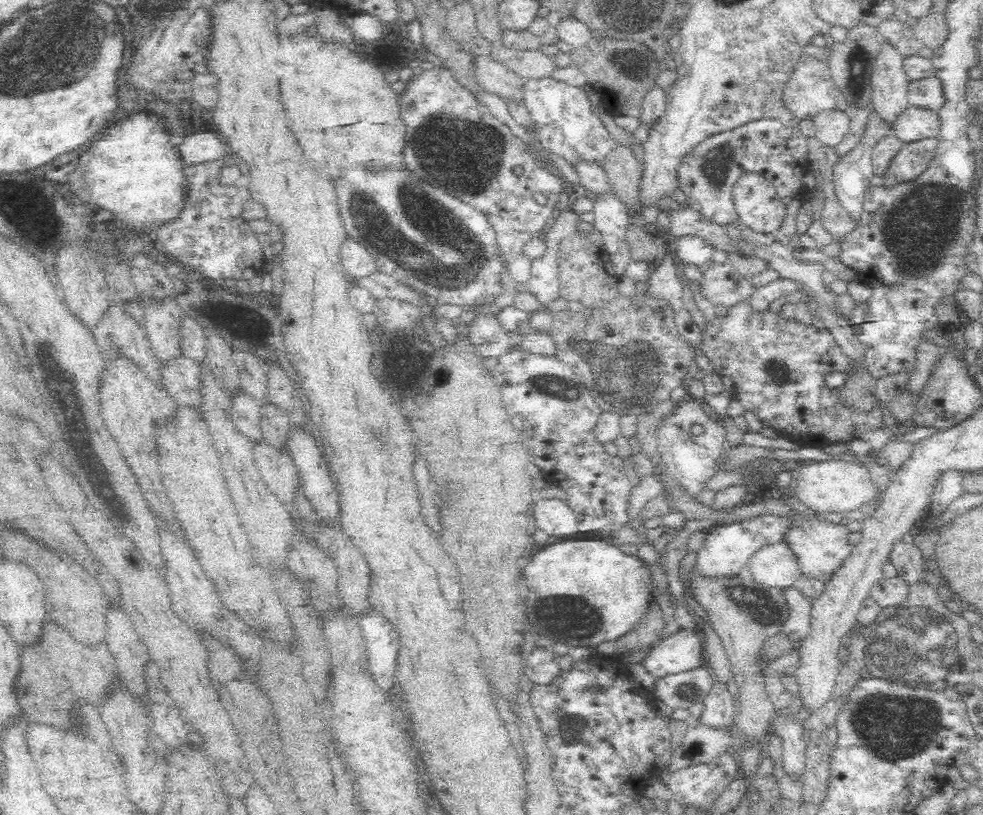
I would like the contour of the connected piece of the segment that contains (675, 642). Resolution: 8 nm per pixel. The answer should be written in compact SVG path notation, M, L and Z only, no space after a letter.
M699 627L693 630L680 629L676 634L656 644L642 664L656 677L690 671L701 666L705 648Z

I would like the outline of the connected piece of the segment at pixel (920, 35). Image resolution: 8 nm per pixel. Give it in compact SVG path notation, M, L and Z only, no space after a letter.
M931 10L926 16L917 19L911 27L913 35L928 48L937 49L948 38L949 30L945 15Z

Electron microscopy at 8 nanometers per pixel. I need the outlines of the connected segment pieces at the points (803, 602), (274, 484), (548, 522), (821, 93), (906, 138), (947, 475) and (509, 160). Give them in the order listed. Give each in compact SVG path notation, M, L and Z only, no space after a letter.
M796 587L781 589L785 598L787 614L781 634L790 642L802 641L811 630L811 610L813 599L804 596Z
M258 444L254 448L254 454L256 454L258 472L260 472L262 480L266 482L268 490L282 504L290 504L292 492L294 492L294 484L290 484L294 480L294 466L288 462L286 456L274 452L266 444Z
M546 498L544 502L538 502L534 508L534 518L550 536L568 538L578 532L574 511L560 498Z
M806 45L794 72L788 77L781 90L780 102L784 108L799 120L813 119L822 110L840 110L849 112L840 91L836 88L829 71L829 49Z
M908 106L892 120L893 134L902 144L935 138L941 122L932 110Z
M948 469L939 474L924 519L927 519L929 515L944 510L955 498L964 493L962 482L966 475L967 472L956 469Z
M427 65L421 75L411 78L398 105L402 108L401 116L406 124L404 160L408 170L412 170L414 176L422 178L430 186L460 199L490 218L502 255L509 262L505 275L514 280L519 288L524 288L531 275L531 262L520 254L520 249L526 242L541 237L547 230L555 217L557 200L565 181L555 172L539 168L525 150L523 142L512 135L510 129L490 113L488 107L459 87L444 65Z

